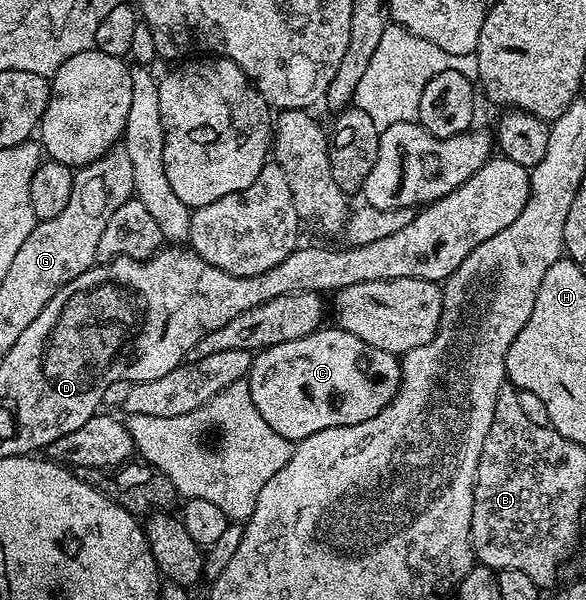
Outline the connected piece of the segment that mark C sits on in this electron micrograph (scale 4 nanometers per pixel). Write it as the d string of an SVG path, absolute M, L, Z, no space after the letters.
M323 326L318 331L308 334L304 338L296 338L292 342L280 342L279 344L272 345L271 348L263 348L260 352L261 356L262 396L260 392L260 407L262 417L264 418L264 422L268 422L268 426L272 426L272 430L276 430L276 434L280 434L283 438L291 442L308 438L320 430L352 426L360 422L368 422L368 418L376 418L376 414L380 414L380 410L384 410L384 406L388 406L392 402L392 398L398 393L398 387L402 381L402 365L395 353L388 350L376 350L376 346L368 346L368 342L364 342L360 338L348 334L344 329L337 326Z

